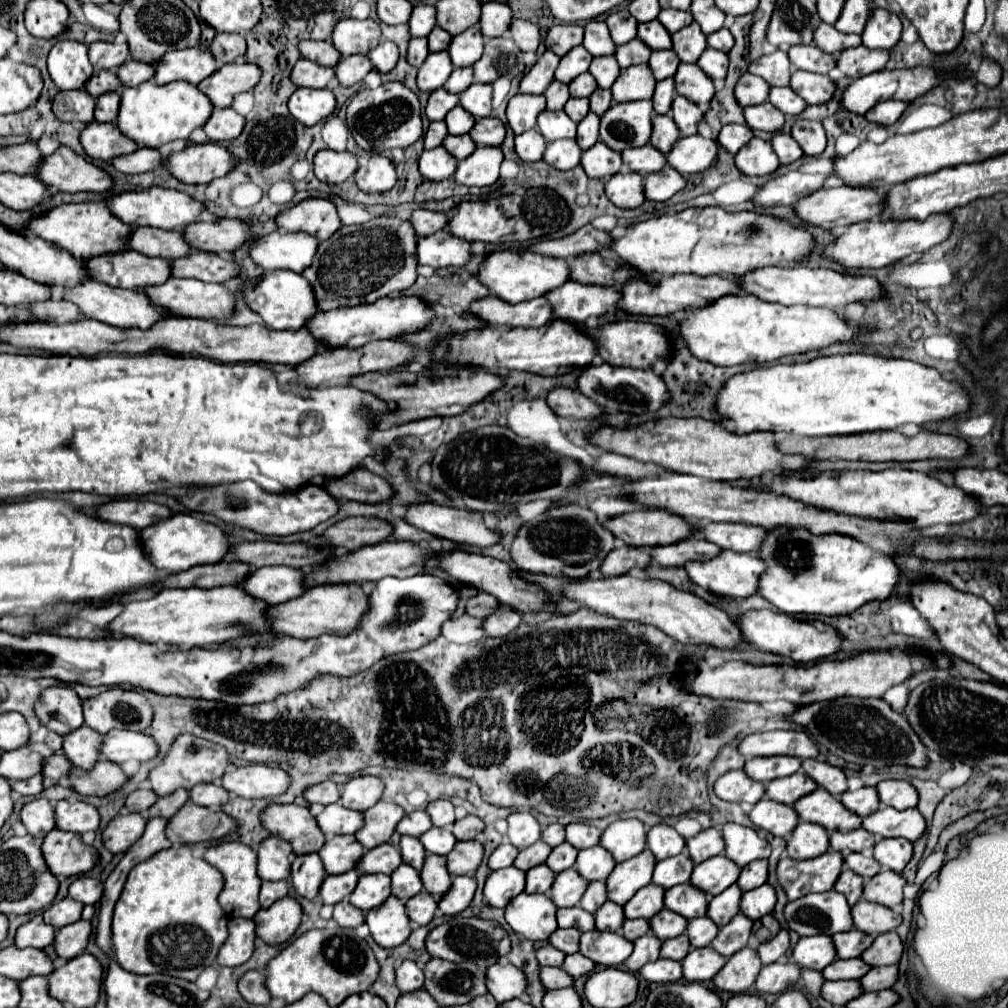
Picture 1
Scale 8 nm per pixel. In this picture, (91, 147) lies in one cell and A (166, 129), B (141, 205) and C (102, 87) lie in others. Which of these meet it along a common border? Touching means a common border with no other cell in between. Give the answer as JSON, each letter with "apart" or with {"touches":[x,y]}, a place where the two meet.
{"A":{"touches":[127,136]},"B":"apart","C":"apart"}

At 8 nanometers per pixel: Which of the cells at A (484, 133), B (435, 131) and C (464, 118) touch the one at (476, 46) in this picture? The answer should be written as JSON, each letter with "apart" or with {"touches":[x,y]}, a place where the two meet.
{"A":"apart","B":"apart","C":"apart"}

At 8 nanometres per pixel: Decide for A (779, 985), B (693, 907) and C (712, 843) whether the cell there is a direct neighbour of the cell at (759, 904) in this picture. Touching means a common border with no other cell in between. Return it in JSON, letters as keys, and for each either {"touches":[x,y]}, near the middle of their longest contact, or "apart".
{"A":"apart","B":"apart","C":"apart"}

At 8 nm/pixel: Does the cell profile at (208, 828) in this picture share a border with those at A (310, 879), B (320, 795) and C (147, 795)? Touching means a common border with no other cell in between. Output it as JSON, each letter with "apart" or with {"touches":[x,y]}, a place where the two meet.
{"A":"apart","B":"apart","C":"apart"}

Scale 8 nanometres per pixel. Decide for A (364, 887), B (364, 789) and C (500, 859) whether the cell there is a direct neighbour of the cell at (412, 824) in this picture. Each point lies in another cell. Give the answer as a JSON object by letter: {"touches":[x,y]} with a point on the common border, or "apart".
{"A":"apart","B":"apart","C":"apart"}

